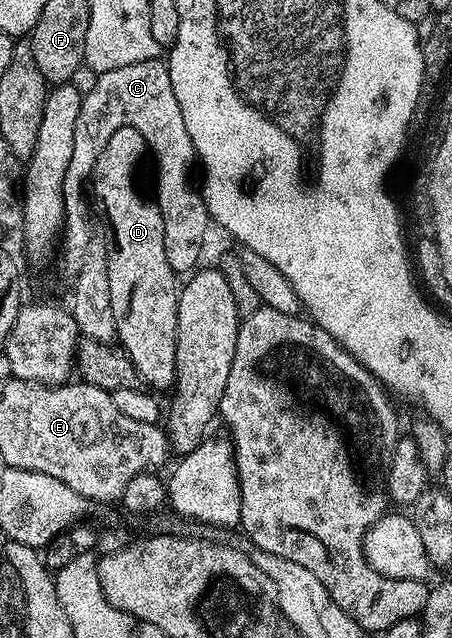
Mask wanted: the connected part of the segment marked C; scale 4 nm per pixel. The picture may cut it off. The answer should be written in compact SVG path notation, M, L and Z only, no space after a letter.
M161 57L139 61L98 74L93 80L93 88L86 90L81 100L78 128L102 123L106 132L134 127L143 133L146 148L157 158L155 202L161 208L165 226L167 261L173 271L192 272L202 262L201 246L211 228L211 220L202 192L189 184L189 162L194 162L195 152L191 133L187 133L187 124L183 121L183 109L179 109L175 89L171 87L168 62Z

